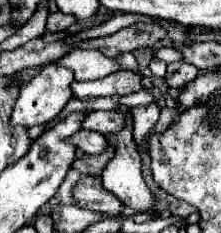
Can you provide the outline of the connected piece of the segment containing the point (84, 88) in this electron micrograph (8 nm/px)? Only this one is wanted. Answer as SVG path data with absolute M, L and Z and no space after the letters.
M116 71L96 81L72 81L72 95L76 99L88 97L110 97L110 95L128 95L142 89L140 75L132 71Z

